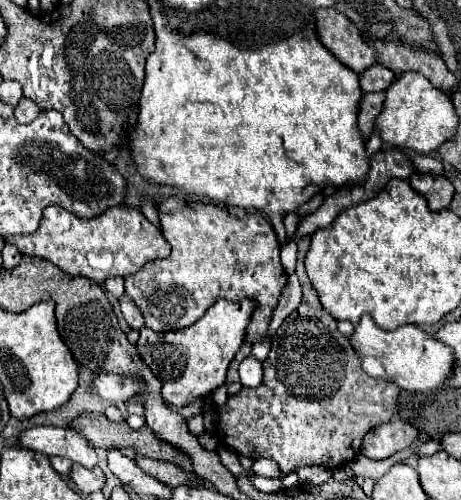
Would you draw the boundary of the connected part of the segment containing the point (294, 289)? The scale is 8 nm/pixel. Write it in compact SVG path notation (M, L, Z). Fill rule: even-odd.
M290 274L288 276L288 286L284 288L284 294L282 294L282 298L278 302L278 308L274 310L274 316L272 316L270 336L274 336L274 332L282 324L282 320L300 304L300 298L302 298L302 286L298 282L298 276L296 274Z

